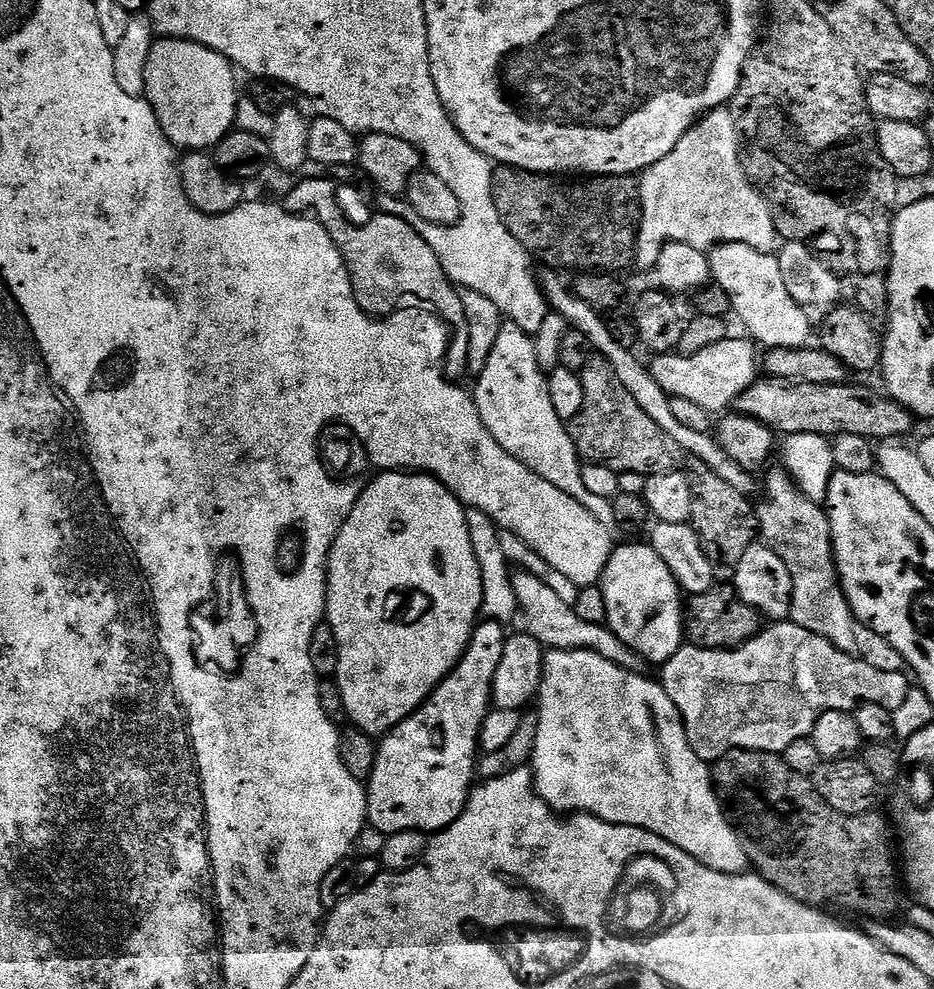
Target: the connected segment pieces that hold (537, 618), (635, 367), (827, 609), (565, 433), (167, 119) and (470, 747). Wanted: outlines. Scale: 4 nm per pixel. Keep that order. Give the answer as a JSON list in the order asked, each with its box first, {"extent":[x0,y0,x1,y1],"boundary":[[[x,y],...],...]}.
[{"extent":[512,571,641,672],"boundary":[[[513,571],[512,585],[514,586],[516,603],[519,611],[522,613],[522,620],[524,616],[525,622],[528,623],[526,625],[528,635],[534,637],[539,644],[543,644],[545,649],[582,650],[585,648],[591,652],[602,654],[602,658],[627,668],[630,672],[641,671],[641,658],[627,648],[612,633],[611,628],[604,624],[586,622],[585,619],[580,618],[576,613],[575,607],[562,602],[562,598],[558,598],[558,594],[554,594],[554,590],[550,590],[550,586],[546,586],[546,582],[541,576],[537,576],[535,571]]]},{"extent":[538,266,758,498],"boundary":[[[544,266],[541,269],[538,272],[540,290],[544,293],[549,309],[557,312],[564,320],[568,321],[573,329],[580,328],[581,334],[596,347],[595,351],[607,360],[609,366],[614,370],[618,382],[622,382],[622,386],[626,386],[626,390],[630,390],[630,396],[634,398],[634,402],[638,402],[638,406],[642,406],[642,410],[646,410],[650,419],[656,425],[662,426],[662,430],[666,430],[666,434],[670,434],[670,438],[674,438],[674,442],[678,442],[681,450],[693,461],[702,463],[710,470],[714,470],[714,474],[718,474],[718,478],[722,478],[722,482],[730,482],[730,486],[734,486],[734,490],[738,490],[738,494],[749,498],[755,497],[755,492],[756,495],[758,492],[757,477],[751,472],[742,470],[742,466],[738,466],[738,462],[734,462],[734,458],[730,458],[730,454],[726,454],[726,450],[722,450],[722,446],[716,440],[715,435],[698,433],[695,430],[690,430],[687,426],[682,426],[676,415],[673,415],[672,397],[666,394],[666,390],[662,390],[662,386],[658,386],[649,365],[647,363],[643,364],[630,349],[623,348],[616,341],[615,334],[608,329],[608,324],[604,321],[607,319],[601,313],[595,312],[590,306],[586,306],[586,302],[582,302],[582,298],[576,296],[569,281],[567,284],[560,277],[563,275],[557,269],[551,266]]]},{"extent":[758,467,860,653],"boundary":[[[783,467],[774,468],[762,480],[764,501],[758,504],[758,532],[763,543],[768,544],[770,550],[786,562],[786,570],[790,570],[794,593],[791,623],[826,638],[838,650],[855,653],[860,644],[856,637],[858,621],[840,584],[827,511],[817,501],[811,500]]]},{"extent":[474,323,615,526],"boundary":[[[505,323],[498,334],[498,342],[490,352],[486,374],[475,377],[474,399],[486,430],[494,434],[498,446],[506,450],[522,466],[534,470],[546,482],[554,482],[571,496],[582,500],[596,517],[609,526],[615,525],[610,500],[592,494],[584,481],[582,457],[576,450],[569,425],[555,413],[548,393],[549,377],[540,368],[536,357],[536,341],[518,325]]]},{"extent":[144,38,236,150],"boundary":[[[160,38],[146,62],[144,96],[169,142],[180,150],[212,150],[235,125],[236,76],[222,54],[189,40]]]},{"extent":[366,619,505,834],"boundary":[[[490,619],[477,623],[459,664],[413,716],[379,741],[374,770],[366,782],[371,827],[383,834],[406,830],[435,834],[462,815],[477,775],[480,732],[493,707],[492,683],[505,639],[505,625]]]}]

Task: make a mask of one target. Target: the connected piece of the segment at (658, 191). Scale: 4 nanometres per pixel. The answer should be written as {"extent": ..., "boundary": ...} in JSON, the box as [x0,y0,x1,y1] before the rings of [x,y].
{"extent":[635,107,778,269],"boundary":[[[731,107],[714,108],[707,116],[701,116],[695,124],[692,125],[690,131],[680,140],[678,146],[674,146],[674,150],[670,150],[670,154],[666,154],[666,158],[662,158],[658,162],[654,162],[654,166],[645,168],[639,177],[640,182],[640,234],[636,239],[636,258],[635,267],[655,269],[658,262],[658,256],[662,254],[662,250],[667,244],[685,244],[686,246],[694,246],[711,250],[718,244],[745,244],[759,252],[775,253],[778,248],[778,233],[776,231],[776,218],[772,214],[771,207],[767,200],[764,199],[759,188],[748,179],[748,175],[744,169],[742,159],[742,149],[740,147],[740,132],[736,128],[736,119],[732,117]]]}

